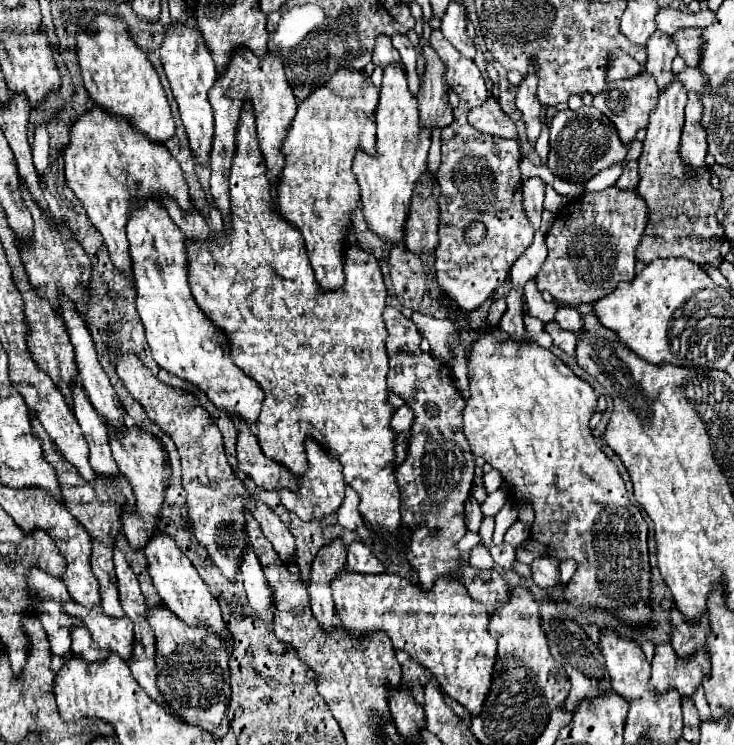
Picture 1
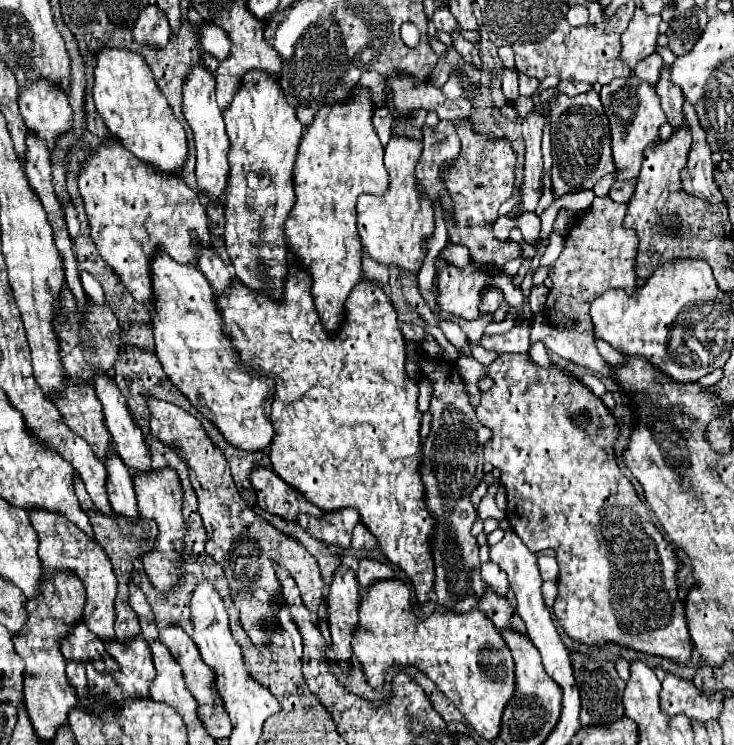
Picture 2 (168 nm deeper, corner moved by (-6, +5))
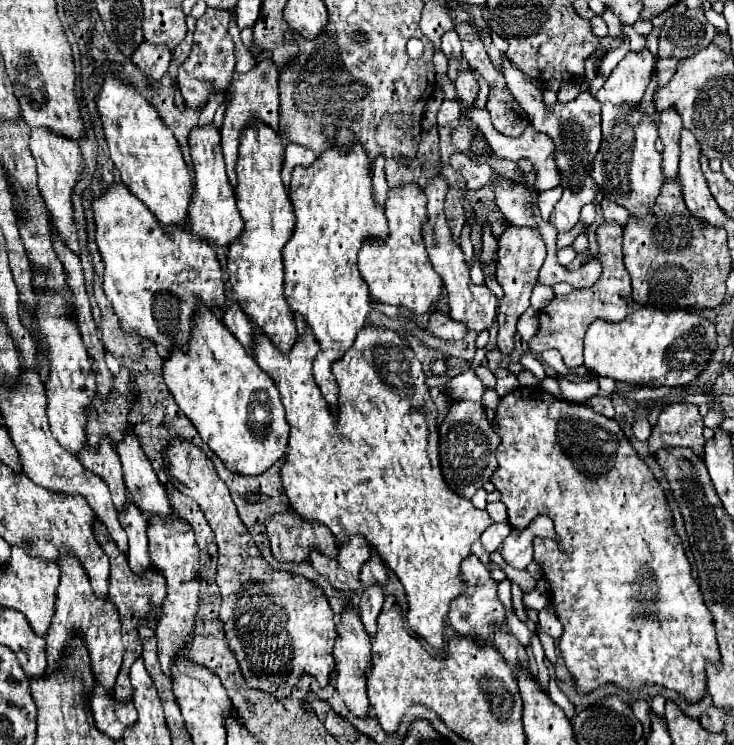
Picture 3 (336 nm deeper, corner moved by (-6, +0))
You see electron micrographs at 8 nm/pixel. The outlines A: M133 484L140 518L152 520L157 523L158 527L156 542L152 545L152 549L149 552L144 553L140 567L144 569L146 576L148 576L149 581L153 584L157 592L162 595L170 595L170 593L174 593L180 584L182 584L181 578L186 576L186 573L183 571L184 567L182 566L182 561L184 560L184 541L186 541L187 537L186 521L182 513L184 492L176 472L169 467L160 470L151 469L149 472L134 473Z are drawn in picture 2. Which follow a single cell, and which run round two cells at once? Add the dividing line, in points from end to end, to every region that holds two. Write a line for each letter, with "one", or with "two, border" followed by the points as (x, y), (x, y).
A: one

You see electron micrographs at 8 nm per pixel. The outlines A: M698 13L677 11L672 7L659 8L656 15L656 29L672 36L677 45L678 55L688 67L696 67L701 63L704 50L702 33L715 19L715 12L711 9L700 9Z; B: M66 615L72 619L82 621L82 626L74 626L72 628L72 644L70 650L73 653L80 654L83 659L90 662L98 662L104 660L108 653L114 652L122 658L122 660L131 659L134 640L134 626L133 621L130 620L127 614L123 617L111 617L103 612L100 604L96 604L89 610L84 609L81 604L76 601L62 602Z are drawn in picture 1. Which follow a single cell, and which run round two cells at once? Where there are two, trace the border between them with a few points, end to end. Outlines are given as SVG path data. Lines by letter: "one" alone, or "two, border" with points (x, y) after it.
A: two, border (701, 30), (698, 27), (681, 28), (672, 36)
B: one

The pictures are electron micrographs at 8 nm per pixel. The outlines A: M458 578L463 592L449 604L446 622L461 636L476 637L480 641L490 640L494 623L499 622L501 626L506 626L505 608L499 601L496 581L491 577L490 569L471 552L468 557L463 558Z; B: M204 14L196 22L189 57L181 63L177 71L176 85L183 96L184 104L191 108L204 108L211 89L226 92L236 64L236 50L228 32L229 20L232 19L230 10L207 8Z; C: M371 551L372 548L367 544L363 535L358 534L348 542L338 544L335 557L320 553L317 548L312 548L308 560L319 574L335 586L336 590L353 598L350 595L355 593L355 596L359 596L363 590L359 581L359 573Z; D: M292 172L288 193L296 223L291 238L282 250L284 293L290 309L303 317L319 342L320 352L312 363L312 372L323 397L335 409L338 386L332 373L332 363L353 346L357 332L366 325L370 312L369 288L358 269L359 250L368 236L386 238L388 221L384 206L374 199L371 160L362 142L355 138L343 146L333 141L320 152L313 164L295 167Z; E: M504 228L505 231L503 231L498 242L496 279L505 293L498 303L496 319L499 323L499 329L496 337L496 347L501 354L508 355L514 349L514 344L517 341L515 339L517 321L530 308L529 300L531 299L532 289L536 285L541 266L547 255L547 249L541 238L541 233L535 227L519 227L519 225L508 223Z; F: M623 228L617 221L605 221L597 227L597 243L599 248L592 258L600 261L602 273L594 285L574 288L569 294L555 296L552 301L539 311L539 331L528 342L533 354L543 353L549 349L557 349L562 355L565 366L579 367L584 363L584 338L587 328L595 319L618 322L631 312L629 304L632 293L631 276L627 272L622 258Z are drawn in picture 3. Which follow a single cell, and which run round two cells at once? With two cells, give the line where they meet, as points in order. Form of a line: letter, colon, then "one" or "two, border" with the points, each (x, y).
A: one
B: one
C: one
D: one
E: one
F: one

